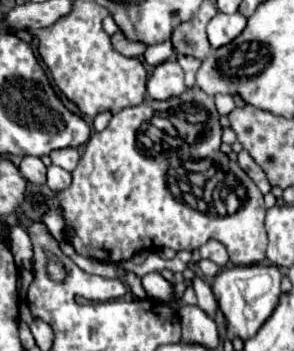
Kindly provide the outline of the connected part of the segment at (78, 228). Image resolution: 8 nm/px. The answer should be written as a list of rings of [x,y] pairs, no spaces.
[[[142,102],[138,106],[130,106],[112,116],[110,124],[102,132],[94,132],[86,142],[84,154],[76,170],[72,172],[72,184],[66,190],[56,192],[54,196],[46,196],[44,202],[50,210],[62,208],[66,238],[72,244],[74,252],[84,258],[96,258],[100,262],[122,262],[130,260],[136,252],[156,252],[164,246],[172,250],[196,250],[208,240],[218,240],[226,246],[230,254],[230,262],[236,266],[250,266],[266,260],[266,244],[268,236],[264,230],[264,194],[242,170],[236,172],[236,178],[244,182],[244,190],[248,190],[248,202],[244,202],[244,210],[240,214],[232,214],[232,218],[208,218],[208,214],[200,214],[200,210],[192,210],[192,206],[184,206],[184,202],[176,202],[172,194],[168,194],[168,166],[172,162],[164,162],[164,158],[144,158],[140,150],[136,150],[136,126],[144,122],[144,118],[152,118],[156,106],[152,102]]]

